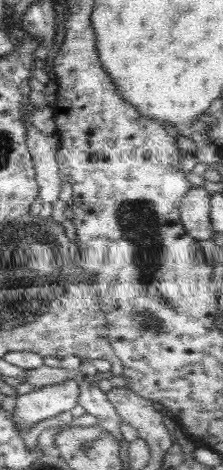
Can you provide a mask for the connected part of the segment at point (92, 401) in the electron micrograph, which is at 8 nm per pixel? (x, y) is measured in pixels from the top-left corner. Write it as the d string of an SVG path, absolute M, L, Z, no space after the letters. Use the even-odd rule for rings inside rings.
M76 371L75 379L79 382L80 396L79 404L84 408L85 413L92 415L96 419L96 426L110 433L118 442L124 439L122 430L122 420L112 403L106 399L105 392L97 386L86 384L85 374Z

